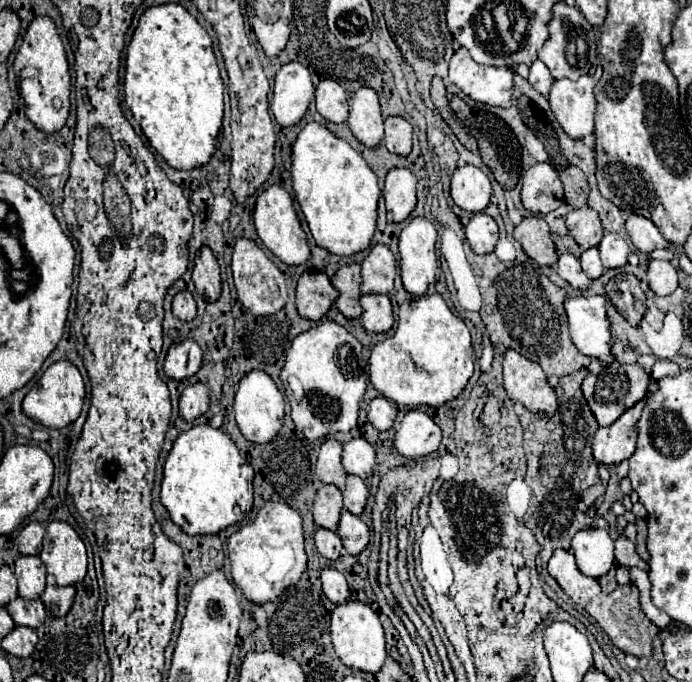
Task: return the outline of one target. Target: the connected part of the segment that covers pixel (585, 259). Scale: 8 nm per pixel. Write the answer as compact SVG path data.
M588 248L582 252L580 256L580 262L582 262L582 268L584 272L594 280L594 278L600 278L604 274L604 266L600 262L600 256L598 256L598 248Z

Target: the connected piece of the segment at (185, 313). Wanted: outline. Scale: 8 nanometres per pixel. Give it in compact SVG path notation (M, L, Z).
M182 290L172 300L172 312L180 320L192 320L196 316L196 300L188 290Z

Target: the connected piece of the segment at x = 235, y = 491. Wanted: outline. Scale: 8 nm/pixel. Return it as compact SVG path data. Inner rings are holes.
M200 424L200 426L190 428L188 432L180 434L174 440L172 450L164 462L160 502L170 512L172 522L178 524L186 534L190 534L190 536L194 536L194 534L218 534L226 526L240 522L252 510L252 478L254 478L254 470L242 458L240 450L232 442L232 438L220 428Z

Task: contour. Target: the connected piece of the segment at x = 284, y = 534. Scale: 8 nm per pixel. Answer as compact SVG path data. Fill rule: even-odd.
M266 502L258 510L254 522L242 526L228 538L228 558L232 564L232 578L250 602L264 604L276 600L284 588L296 584L306 570L300 514L286 502Z

